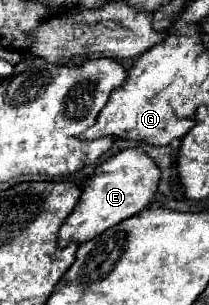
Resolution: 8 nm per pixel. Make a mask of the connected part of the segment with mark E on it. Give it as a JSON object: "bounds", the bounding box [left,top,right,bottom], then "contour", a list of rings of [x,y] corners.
{"bounds":[58,148,160,248],"contour":[[[130,148],[110,156],[92,172],[92,176],[82,186],[78,204],[74,206],[72,214],[66,218],[66,222],[58,232],[58,246],[66,248],[70,242],[76,244],[88,242],[98,234],[102,234],[104,230],[138,214],[154,198],[158,180],[160,180],[160,168],[140,148]]]}

